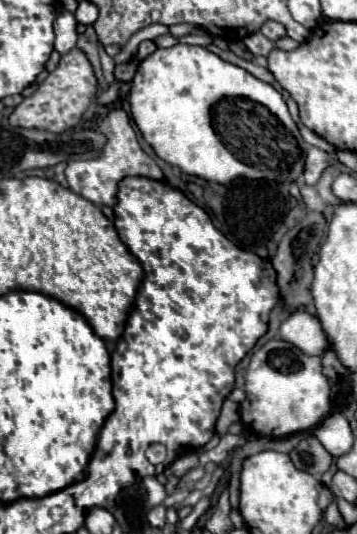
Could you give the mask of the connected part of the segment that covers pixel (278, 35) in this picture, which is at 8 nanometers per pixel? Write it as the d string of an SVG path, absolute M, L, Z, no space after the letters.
M266 21L260 29L272 43L276 43L278 39L282 39L286 35L286 27L282 23L276 23L276 21Z

